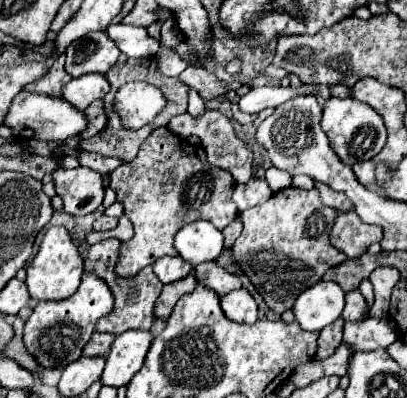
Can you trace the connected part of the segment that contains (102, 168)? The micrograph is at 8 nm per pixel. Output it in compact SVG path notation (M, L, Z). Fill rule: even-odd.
M81 151L79 153L79 163L85 165L85 167L95 169L99 173L109 173L109 171L113 171L115 167L119 167L119 165L123 165L127 161L115 159L115 157L105 157L105 155L99 155L99 153L85 153L85 151Z

